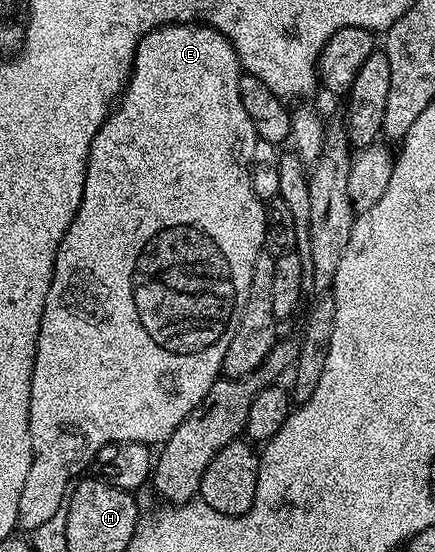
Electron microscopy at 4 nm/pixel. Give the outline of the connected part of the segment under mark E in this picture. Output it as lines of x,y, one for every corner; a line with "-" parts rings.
171,23
168,27
155,27
140,39
132,62
132,73
104,124
94,133
86,165
86,185
78,213
70,221
70,229
58,245
54,261
54,273
50,281
50,293
40,322
38,345
34,357
34,369
30,381
30,441
32,464
26,473
26,485
22,485
22,497
18,497
17,528
21,532
37,531
54,513
65,506
70,484
96,462
96,455
111,443
163,444
174,429
186,421
188,414
210,393
216,379
221,378
226,349
234,341
238,321
242,321
242,309
246,309
246,297
250,293
254,261
265,250
267,233
266,207
256,196
252,184
252,171
248,166
256,155
258,136
250,113
242,106
240,77
242,68
232,43
212,27
195,23

